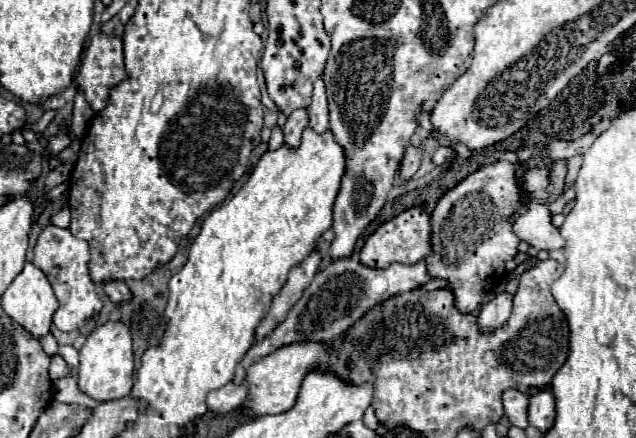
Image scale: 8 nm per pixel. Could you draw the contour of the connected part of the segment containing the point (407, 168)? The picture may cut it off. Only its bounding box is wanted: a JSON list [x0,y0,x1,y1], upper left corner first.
[399,147,421,183]

